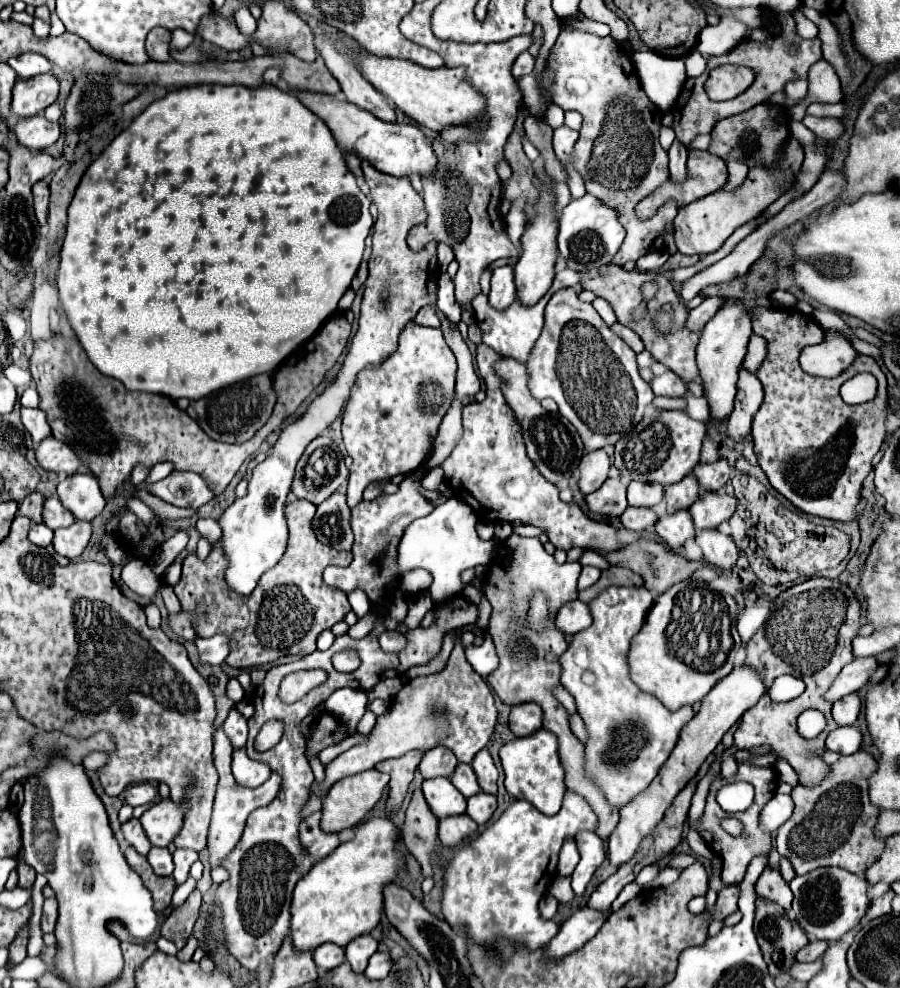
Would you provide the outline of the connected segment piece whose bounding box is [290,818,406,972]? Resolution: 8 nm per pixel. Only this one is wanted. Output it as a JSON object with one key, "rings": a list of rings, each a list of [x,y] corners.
{"rings":[[[370,818],[362,822],[350,842],[340,844],[324,862],[316,862],[296,884],[290,906],[294,948],[314,950],[318,946],[314,950],[314,962],[320,972],[340,966],[344,962],[344,946],[356,936],[372,932],[380,922],[384,912],[382,890],[396,882],[404,868],[406,860],[398,850],[394,822],[388,818]]]}

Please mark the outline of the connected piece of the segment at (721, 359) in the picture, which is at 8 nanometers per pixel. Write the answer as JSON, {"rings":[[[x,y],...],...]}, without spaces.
{"rings":[[[738,298],[734,304],[724,304],[700,332],[700,340],[696,346],[696,362],[700,376],[704,380],[704,392],[710,404],[710,414],[716,420],[726,418],[732,412],[738,368],[746,356],[746,344],[750,336],[752,336],[752,324],[748,316],[748,304],[744,298]]]}

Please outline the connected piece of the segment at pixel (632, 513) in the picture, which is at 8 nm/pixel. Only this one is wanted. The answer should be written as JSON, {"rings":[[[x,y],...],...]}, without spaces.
{"rings":[[[630,506],[630,508],[624,510],[620,520],[622,520],[624,528],[644,532],[644,530],[650,530],[654,526],[658,516],[656,516],[656,512],[652,508],[634,508],[634,506]]]}

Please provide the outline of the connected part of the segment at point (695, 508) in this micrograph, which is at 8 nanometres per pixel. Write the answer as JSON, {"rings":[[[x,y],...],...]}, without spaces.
{"rings":[[[700,488],[700,498],[690,506],[690,514],[696,530],[718,528],[736,510],[736,498],[726,492],[708,492]]]}

